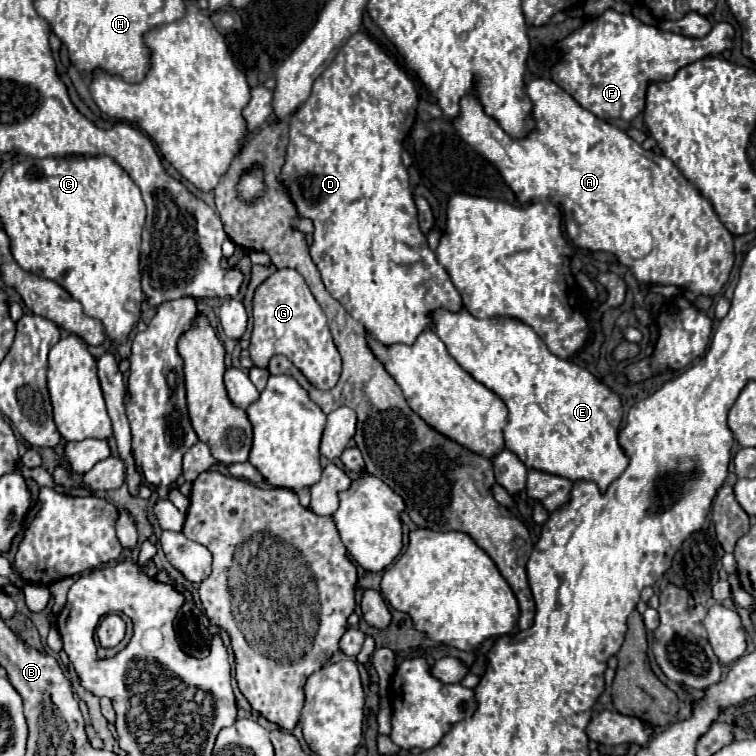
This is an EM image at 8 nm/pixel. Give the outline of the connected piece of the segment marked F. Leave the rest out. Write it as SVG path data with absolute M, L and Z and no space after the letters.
M606 10L554 44L554 48L562 52L562 58L550 68L550 76L580 106L588 108L598 118L634 120L644 110L648 82L672 80L682 66L732 48L732 40L734 30L728 22L716 24L704 38L688 38L648 26L632 14Z

